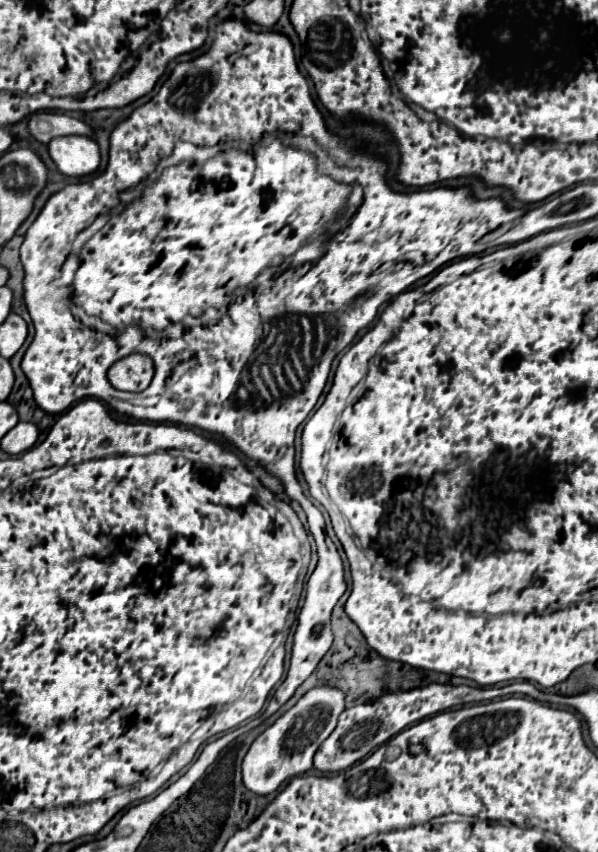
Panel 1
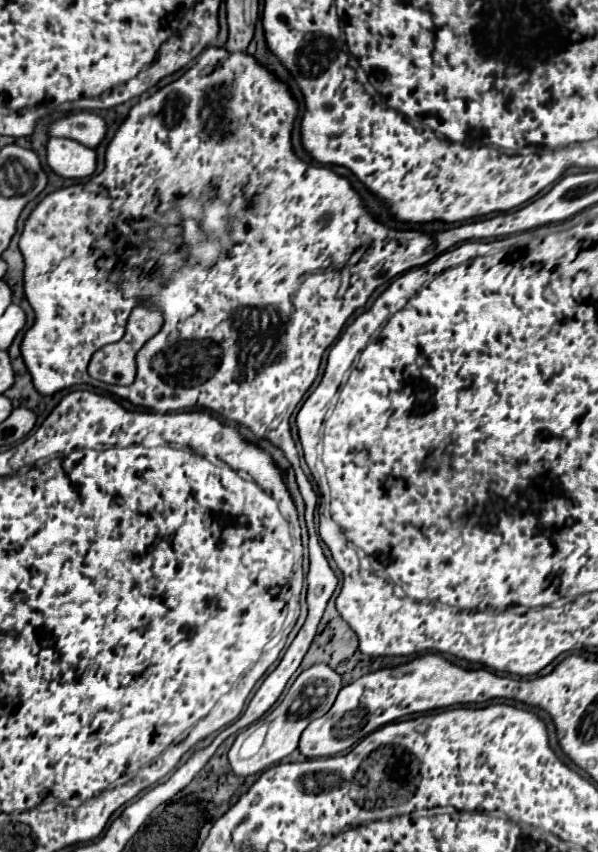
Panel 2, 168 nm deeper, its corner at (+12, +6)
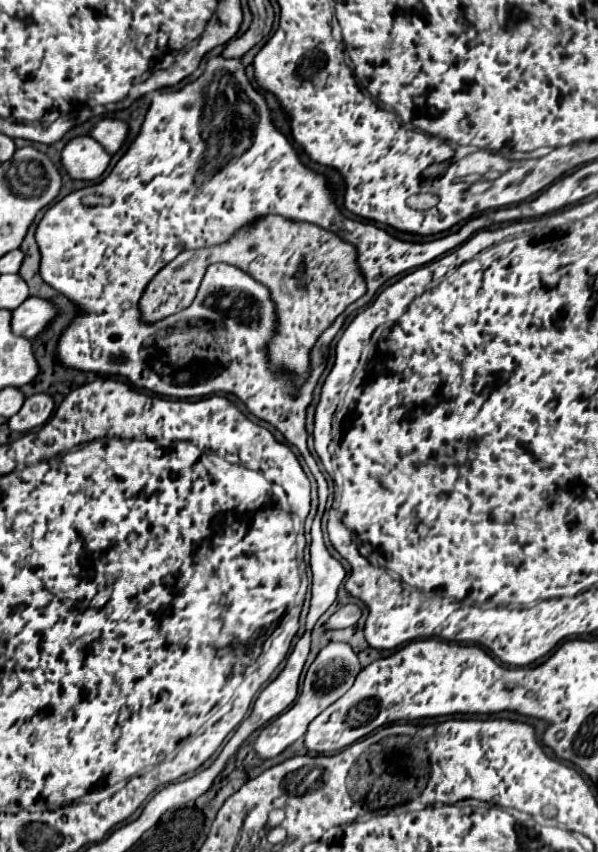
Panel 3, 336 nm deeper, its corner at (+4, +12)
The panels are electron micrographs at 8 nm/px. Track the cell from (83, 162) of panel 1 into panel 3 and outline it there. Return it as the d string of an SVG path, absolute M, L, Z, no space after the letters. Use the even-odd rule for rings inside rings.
M78 136L62 150L62 166L72 180L98 180L110 164L110 154L90 136Z

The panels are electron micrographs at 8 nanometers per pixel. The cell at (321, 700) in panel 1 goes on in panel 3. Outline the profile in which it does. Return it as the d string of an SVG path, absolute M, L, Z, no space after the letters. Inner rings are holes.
M330 642L326 644L316 660L310 664L304 684L302 684L302 694L300 698L294 702L292 708L288 708L284 714L280 714L276 720L272 720L268 725L260 729L258 740L254 744L254 750L262 756L262 758L274 758L278 756L284 748L288 748L292 742L296 742L300 736L306 734L308 724L322 712L326 710L330 704L334 704L342 694L346 694L346 690L350 690L350 686L354 684L358 672L362 670L360 660L356 656L356 652L350 648L350 644L346 642ZM274 726L276 732L270 734L270 728Z

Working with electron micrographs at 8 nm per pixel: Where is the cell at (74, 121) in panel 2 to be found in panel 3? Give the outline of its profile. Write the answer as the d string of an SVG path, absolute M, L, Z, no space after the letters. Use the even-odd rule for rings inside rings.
M104 118L104 120L100 120L100 122L92 128L90 136L92 136L94 140L98 140L98 142L104 146L106 152L116 154L116 152L122 148L122 144L126 142L126 138L128 138L128 124L122 122L122 120Z

